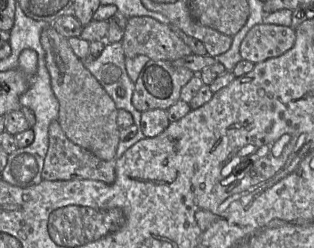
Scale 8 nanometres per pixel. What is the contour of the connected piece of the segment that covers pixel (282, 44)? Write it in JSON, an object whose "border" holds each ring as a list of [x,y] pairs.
{"border":[[[260,23],[253,26],[240,45],[242,60],[253,64],[281,56],[296,40],[296,30],[290,26]]]}

